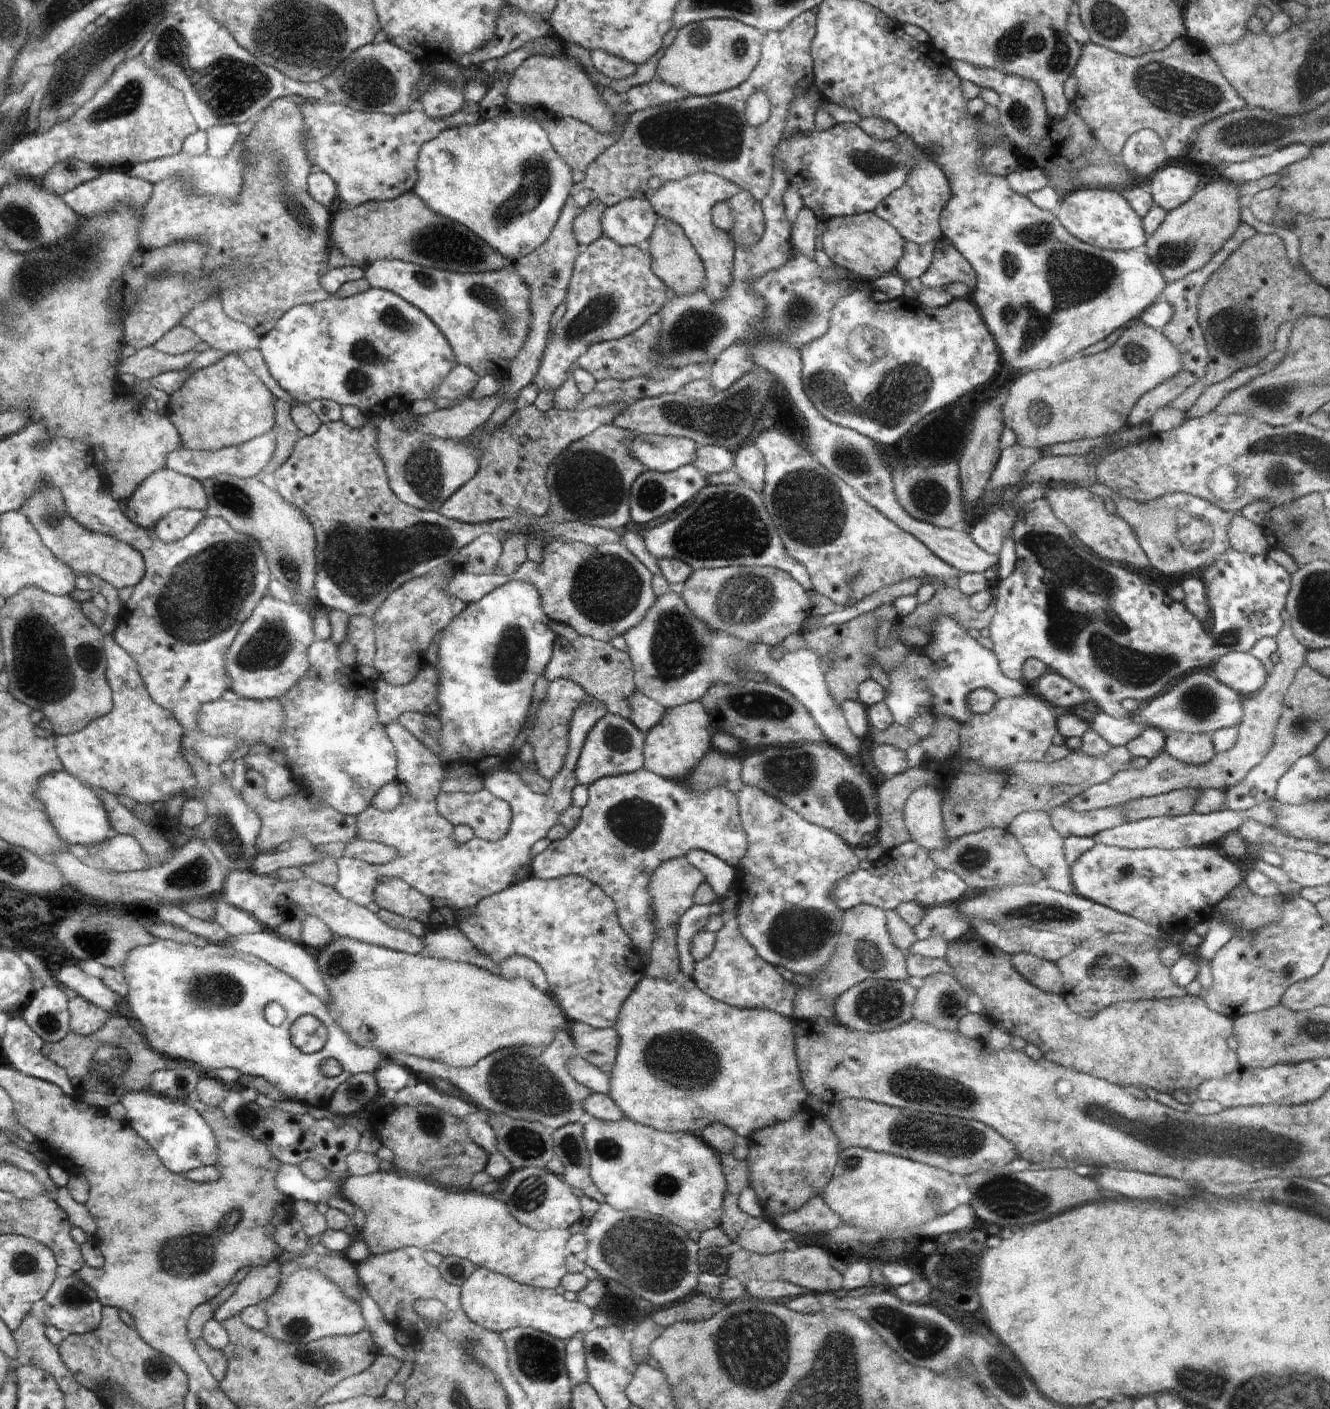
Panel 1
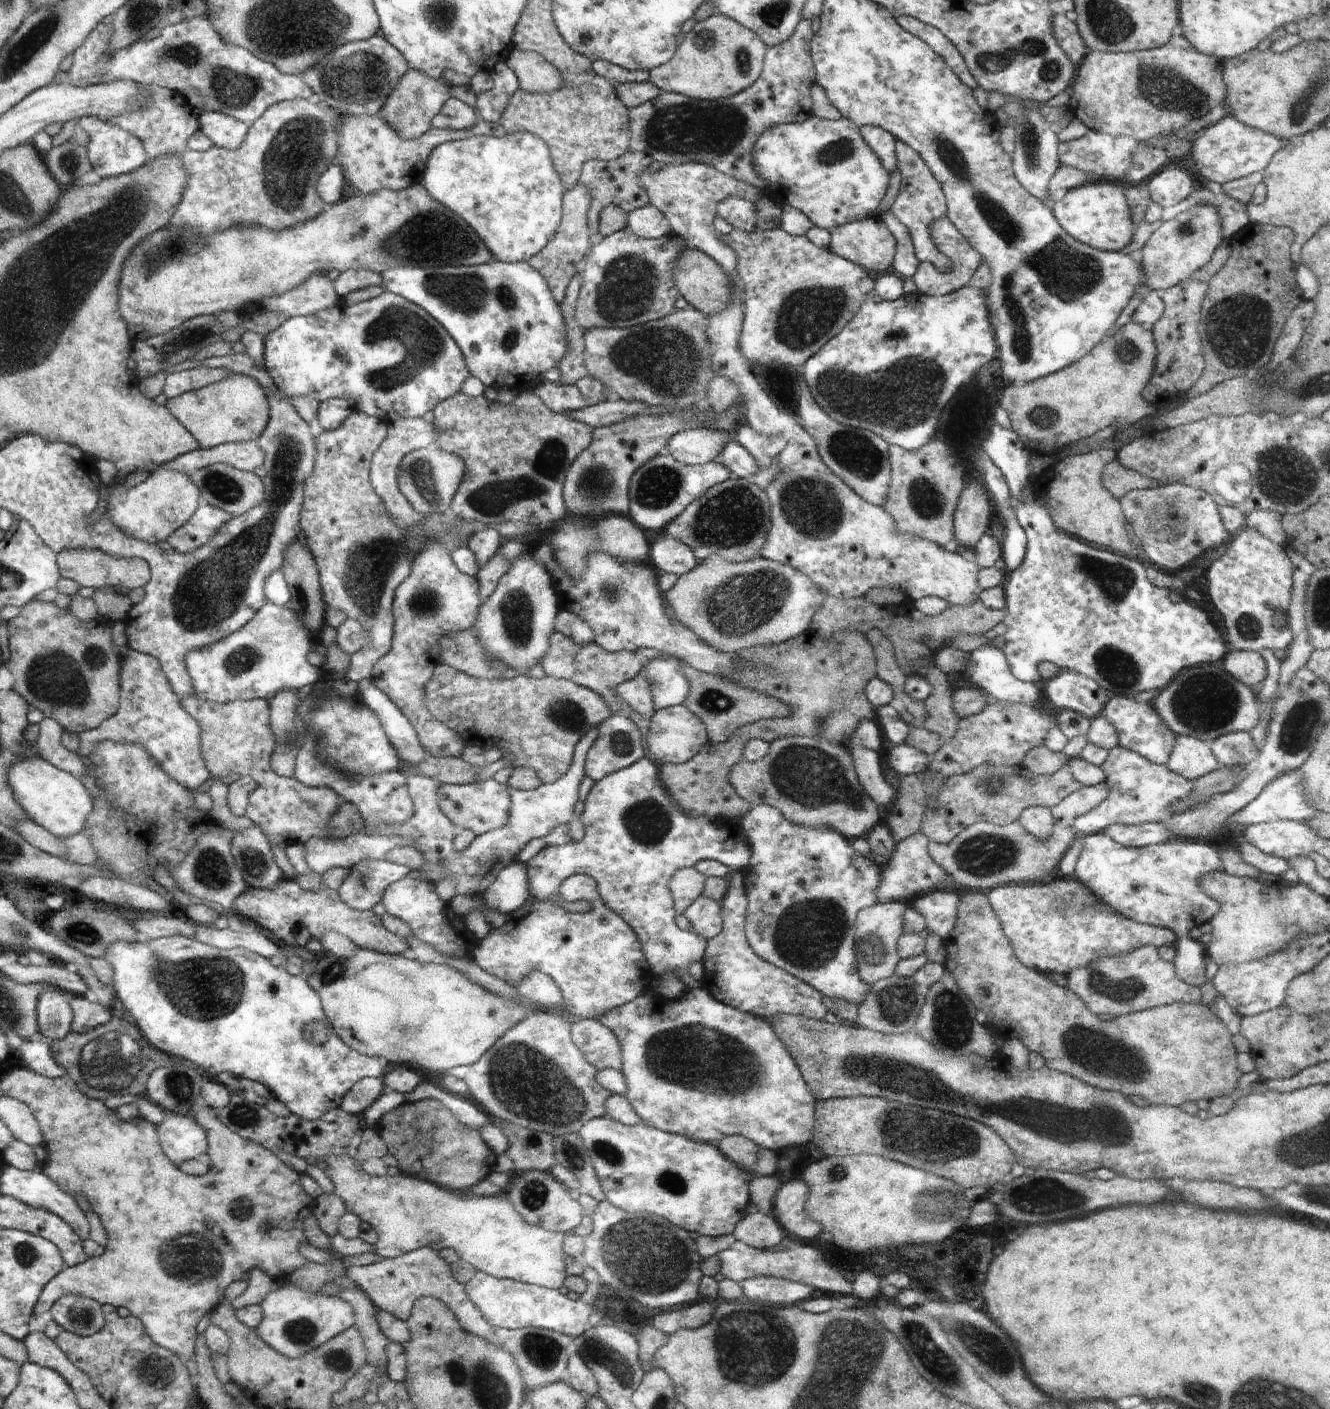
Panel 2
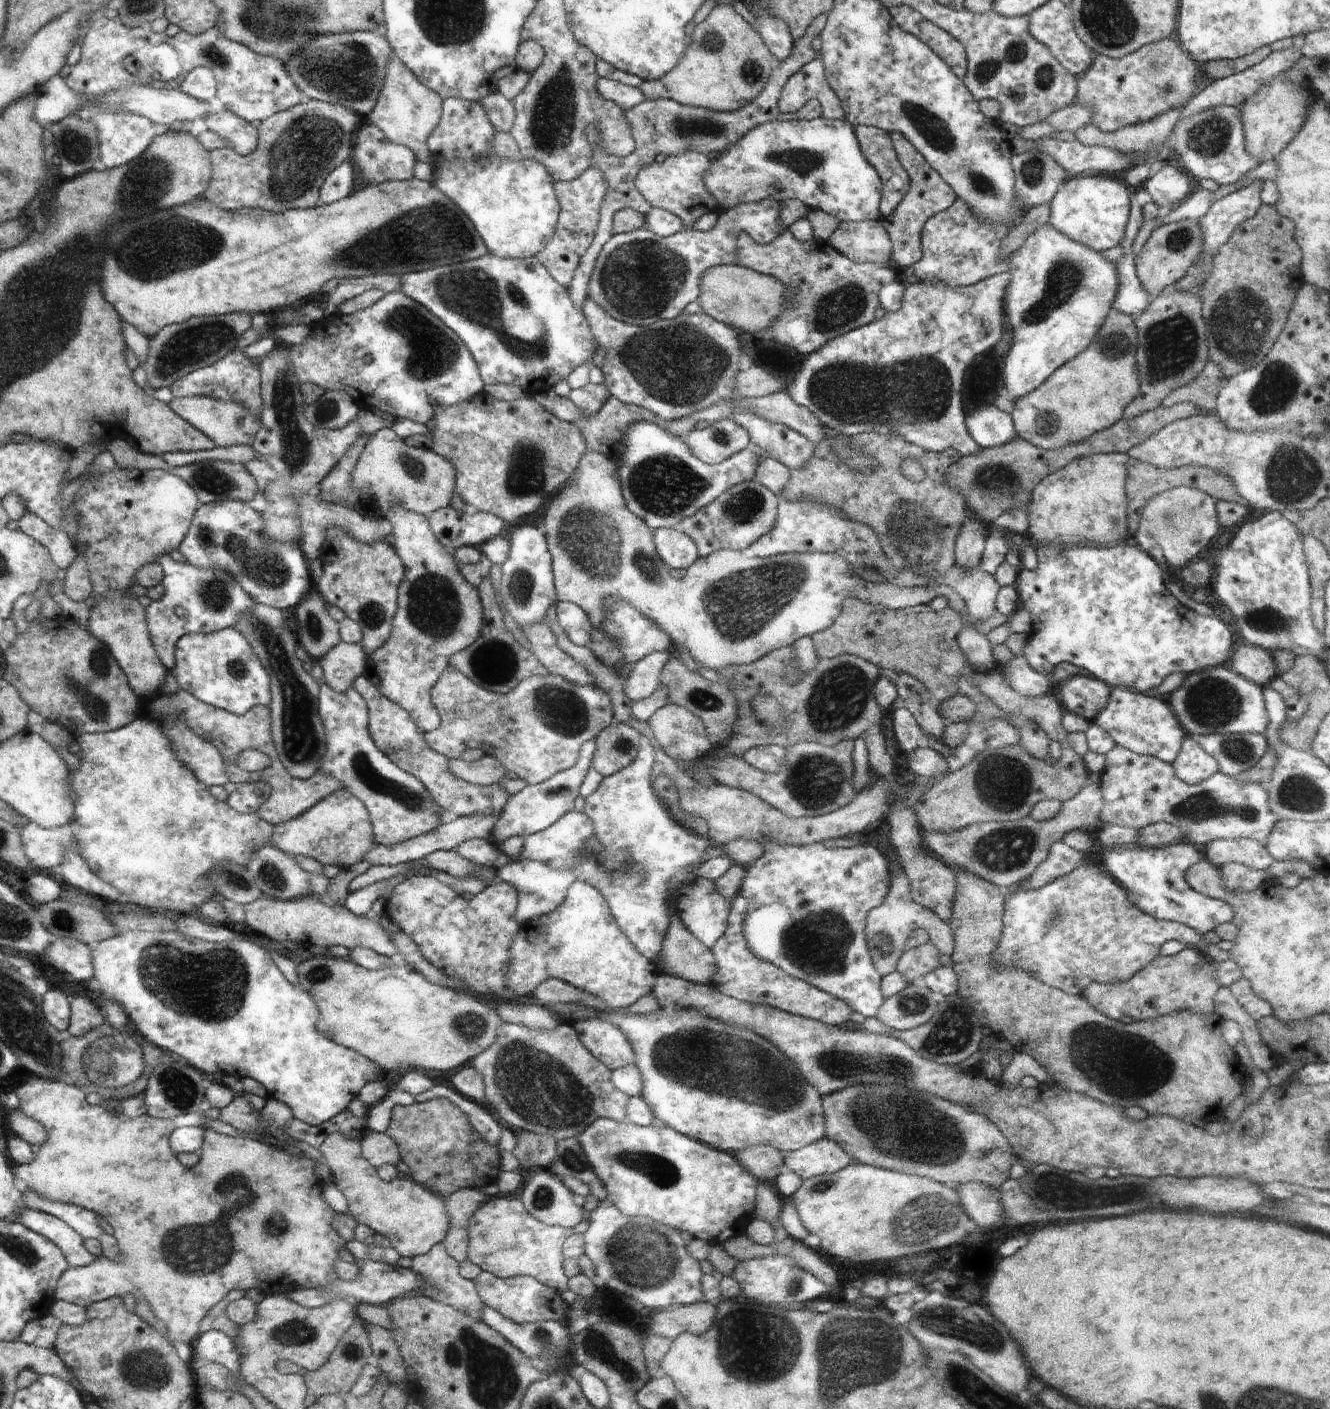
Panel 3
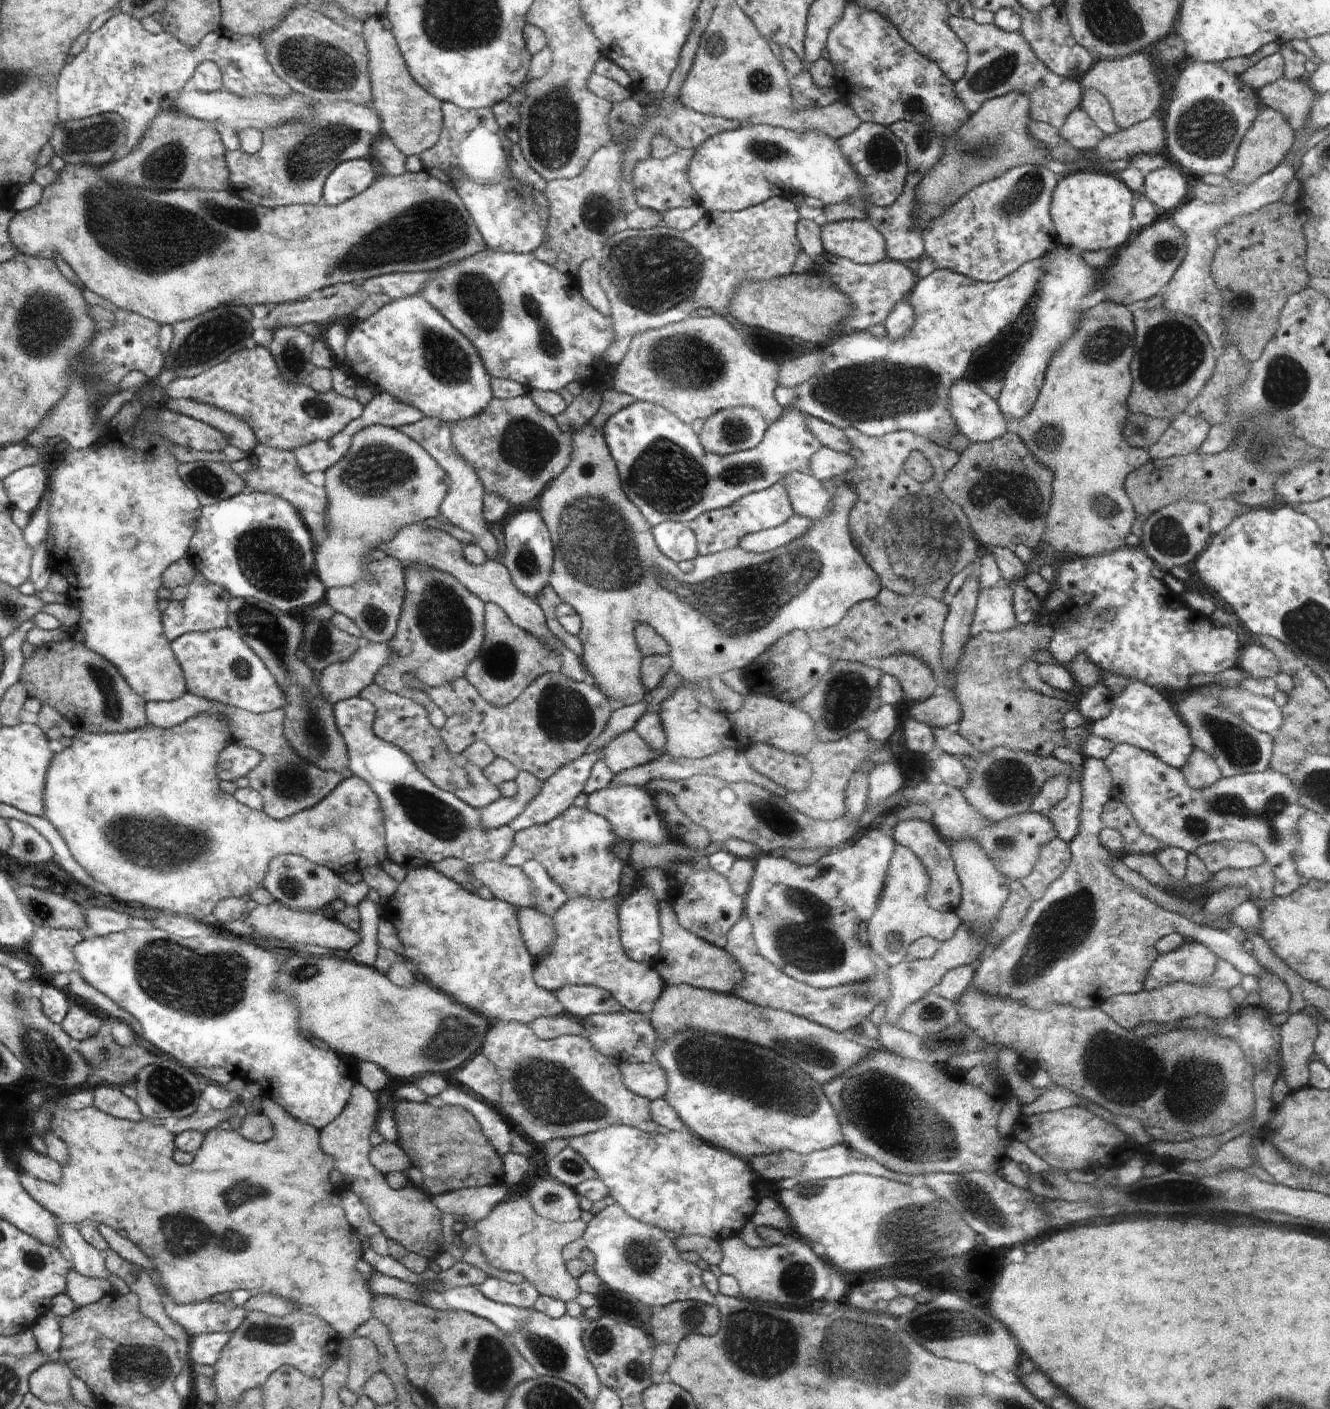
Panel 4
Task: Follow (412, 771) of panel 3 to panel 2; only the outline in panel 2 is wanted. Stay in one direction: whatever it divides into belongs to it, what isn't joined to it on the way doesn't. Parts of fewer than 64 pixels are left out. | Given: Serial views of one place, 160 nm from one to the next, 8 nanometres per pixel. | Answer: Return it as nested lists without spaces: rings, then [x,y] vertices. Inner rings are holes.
[[[488,779],[481,784],[453,785],[444,783],[438,790],[439,806],[448,818],[455,822],[459,830],[473,830],[476,835],[490,833],[499,829],[506,820],[510,810],[509,787],[498,783],[495,779]]]

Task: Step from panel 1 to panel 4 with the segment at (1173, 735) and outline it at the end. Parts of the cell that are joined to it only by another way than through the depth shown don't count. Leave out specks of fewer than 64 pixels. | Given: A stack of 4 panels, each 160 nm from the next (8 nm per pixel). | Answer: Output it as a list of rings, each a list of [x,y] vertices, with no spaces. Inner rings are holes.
[[[1194,749],[1186,764],[1181,768],[1185,781],[1194,790],[1209,787],[1220,780],[1221,772],[1214,759],[1200,749]]]

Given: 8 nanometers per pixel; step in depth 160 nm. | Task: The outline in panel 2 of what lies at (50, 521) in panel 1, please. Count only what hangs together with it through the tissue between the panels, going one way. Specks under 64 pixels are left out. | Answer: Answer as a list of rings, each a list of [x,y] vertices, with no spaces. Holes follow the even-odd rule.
[[[64,549],[58,554],[58,565],[60,574],[75,580],[80,587],[122,586],[122,588],[134,590],[138,586],[142,588],[151,577],[149,564],[145,560],[136,557],[118,558],[100,551]]]

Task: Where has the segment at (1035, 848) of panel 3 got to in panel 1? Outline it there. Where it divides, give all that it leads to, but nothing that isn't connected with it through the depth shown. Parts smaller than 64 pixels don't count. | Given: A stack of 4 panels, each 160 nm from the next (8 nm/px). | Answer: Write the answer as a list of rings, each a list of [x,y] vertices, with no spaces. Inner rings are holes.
[[[1284,612],[1284,625],[1275,639],[1277,642],[1278,663],[1274,664],[1271,673],[1267,675],[1264,686],[1253,695],[1243,699],[1243,717],[1238,725],[1238,736],[1234,746],[1223,753],[1216,753],[1205,765],[1185,765],[1166,752],[1161,752],[1151,759],[1146,768],[1141,771],[1134,769],[1120,770],[1109,777],[1106,782],[1083,789],[1081,794],[1071,798],[1065,805],[1069,809],[1083,813],[1094,809],[1116,807],[1135,801],[1140,797],[1151,797],[1178,789],[1216,789],[1227,792],[1236,786],[1254,768],[1270,750],[1274,740],[1274,729],[1281,711],[1285,707],[1284,695],[1292,684],[1295,672],[1305,664],[1307,653],[1300,641],[1295,637],[1291,627],[1290,615]],[[986,827],[950,840],[941,849],[928,851],[928,856],[939,869],[954,871],[972,890],[993,889],[999,885],[1042,885],[1043,872],[1034,868],[1023,846],[1005,828]]]

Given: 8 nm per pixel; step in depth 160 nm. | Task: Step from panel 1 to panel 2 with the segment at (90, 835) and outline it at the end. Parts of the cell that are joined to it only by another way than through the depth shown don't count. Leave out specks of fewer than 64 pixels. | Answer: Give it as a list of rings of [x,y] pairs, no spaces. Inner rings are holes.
[[[24,757],[13,762],[6,778],[15,801],[27,817],[54,836],[61,839],[86,829],[87,818],[94,812],[95,803],[93,793],[84,788],[80,779],[42,757]]]

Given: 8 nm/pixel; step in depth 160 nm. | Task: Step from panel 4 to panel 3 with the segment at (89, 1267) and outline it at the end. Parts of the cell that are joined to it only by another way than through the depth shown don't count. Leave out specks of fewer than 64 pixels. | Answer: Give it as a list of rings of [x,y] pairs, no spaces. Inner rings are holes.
[[[28,1208],[15,1222],[22,1223],[30,1230],[54,1242],[72,1267],[87,1266],[96,1261],[96,1257],[86,1248],[86,1240],[72,1230],[68,1223],[62,1222],[55,1216]]]

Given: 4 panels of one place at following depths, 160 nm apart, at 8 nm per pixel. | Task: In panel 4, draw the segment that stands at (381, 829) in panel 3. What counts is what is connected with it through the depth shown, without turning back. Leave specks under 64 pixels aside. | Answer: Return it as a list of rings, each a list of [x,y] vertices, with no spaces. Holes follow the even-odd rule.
[[[360,695],[338,702],[333,706],[335,723],[340,734],[344,737],[349,756],[349,774],[363,778],[380,798],[385,816],[386,845],[388,859],[401,867],[410,869],[416,867],[432,867],[447,858],[464,859],[464,862],[473,865],[490,861],[500,861],[512,850],[516,841],[516,832],[510,825],[498,828],[485,827],[481,821],[483,807],[473,807],[462,799],[456,798],[454,793],[437,787],[416,766],[413,758],[406,754],[400,747],[386,742],[375,734],[375,706],[368,699]]]

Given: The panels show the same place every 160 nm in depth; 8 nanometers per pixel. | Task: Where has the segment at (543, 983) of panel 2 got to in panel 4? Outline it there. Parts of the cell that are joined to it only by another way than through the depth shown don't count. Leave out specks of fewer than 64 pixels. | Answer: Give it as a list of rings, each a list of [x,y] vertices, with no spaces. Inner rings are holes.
[[[566,985],[554,994],[566,1012],[581,1021],[596,1013],[615,1013],[625,1009],[607,990],[592,985]]]

